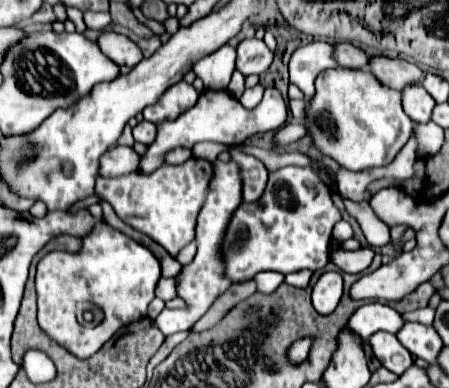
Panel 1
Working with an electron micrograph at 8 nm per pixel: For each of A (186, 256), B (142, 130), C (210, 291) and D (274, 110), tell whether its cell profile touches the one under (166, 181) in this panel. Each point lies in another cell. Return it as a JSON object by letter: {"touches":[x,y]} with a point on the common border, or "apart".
{"A":{"touches":[185,246]},"B":"apart","C":{"touches":[203,201]},"D":{"touches":[151,171]}}

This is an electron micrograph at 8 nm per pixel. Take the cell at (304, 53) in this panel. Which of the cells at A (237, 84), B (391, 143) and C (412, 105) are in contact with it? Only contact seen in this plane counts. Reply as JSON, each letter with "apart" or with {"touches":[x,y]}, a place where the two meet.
{"A":"apart","B":{"touches":[316,78]},"C":"apart"}

